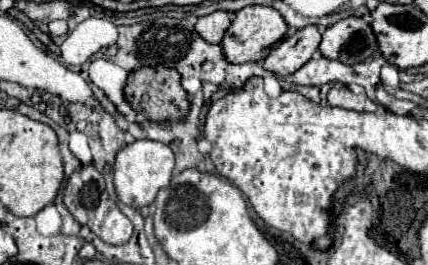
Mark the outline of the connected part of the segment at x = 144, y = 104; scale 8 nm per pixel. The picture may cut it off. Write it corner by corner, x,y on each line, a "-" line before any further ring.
141,67
137,73
129,73
127,87
125,87
127,101
131,107
139,113
143,113
147,119
153,119
157,123
167,119
185,119
191,103
187,99
187,91
181,85
181,75
175,69
169,67

